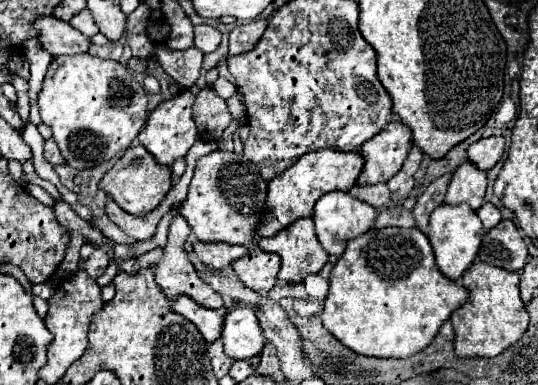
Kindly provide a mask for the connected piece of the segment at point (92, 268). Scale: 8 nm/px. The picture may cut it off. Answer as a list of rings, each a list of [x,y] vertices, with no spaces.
[[[96,248],[92,252],[92,256],[82,264],[82,268],[88,272],[88,276],[92,278],[98,278],[104,274],[104,270],[108,268],[108,256],[106,256],[106,250],[104,248]]]

